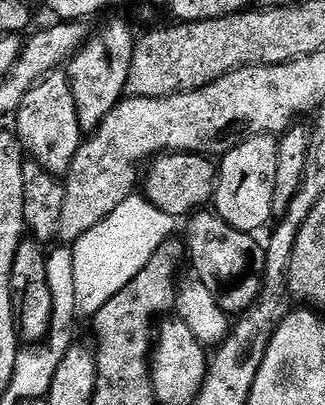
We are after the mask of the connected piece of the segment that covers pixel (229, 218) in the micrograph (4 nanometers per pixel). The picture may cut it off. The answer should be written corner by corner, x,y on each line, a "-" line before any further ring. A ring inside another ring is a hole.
250,134
226,157
216,172
213,211
228,226
240,232
261,233
261,228
272,220
272,186
276,186
276,154
278,140
270,134

